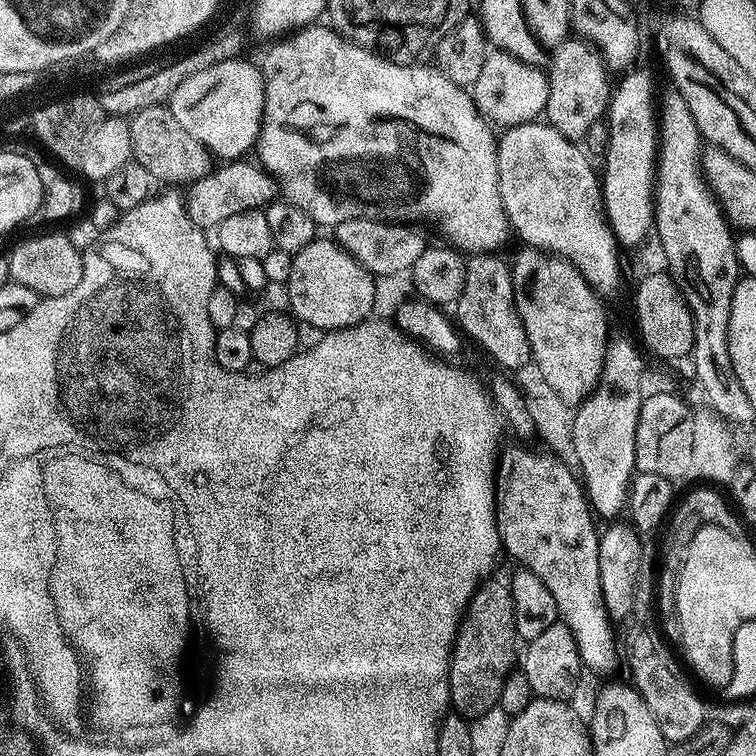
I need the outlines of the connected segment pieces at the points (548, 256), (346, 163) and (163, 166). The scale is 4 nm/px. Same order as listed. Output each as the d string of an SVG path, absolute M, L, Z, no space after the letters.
M538 248L521 249L511 265L512 285L516 309L530 338L534 368L562 403L579 406L597 388L610 343L601 297L569 260Z
M309 26L299 29L287 38L280 38L275 41L276 44L268 53L264 56L264 64L262 63L262 75L264 77L264 110L262 113L262 119L260 127L258 129L258 135L254 145L255 155L258 157L258 163L265 172L269 173L273 180L276 181L279 191L282 193L283 199L291 202L294 206L298 206L302 210L306 210L306 214L310 214L310 218L314 218L314 222L317 226L334 226L338 222L346 222L347 220L353 220L354 218L366 218L367 220L383 220L385 222L411 222L413 225L421 226L420 224L433 224L442 235L445 236L447 243L451 247L459 250L464 254L472 254L477 252L490 252L495 253L500 250L500 247L508 240L508 234L510 236L510 223L508 220L508 214L504 208L504 198L502 196L502 190L500 189L500 170L498 168L498 154L496 149L498 147L498 136L494 131L493 125L489 121L485 120L481 116L480 111L476 109L473 97L469 95L465 89L458 87L454 82L450 82L450 78L446 78L443 72L435 66L429 66L429 68L420 68L419 63L415 64L395 64L389 60L384 59L383 56L375 52L367 52L364 48L359 48L357 44L351 44L349 40L345 40L340 33L335 32L331 26Z
M167 107L142 108L131 117L132 155L146 170L150 170L153 181L165 180L168 186L187 186L195 180L206 178L212 173L214 156L207 144L186 134Z

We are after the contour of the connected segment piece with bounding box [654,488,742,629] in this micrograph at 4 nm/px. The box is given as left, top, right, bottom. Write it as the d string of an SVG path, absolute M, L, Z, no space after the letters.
M696 488L693 492L686 493L684 497L681 495L675 501L674 507L666 520L668 533L664 536L664 569L660 572L660 592L664 596L654 600L655 607L658 609L658 616L660 612L661 622L659 621L659 623L665 629L667 629L666 627L672 629L677 627L676 598L673 593L676 591L676 573L680 570L682 557L688 543L692 541L694 534L698 534L698 530L702 526L722 526L723 528L728 528L731 532L739 533L742 520L737 513L736 516L732 513L731 506L712 488Z

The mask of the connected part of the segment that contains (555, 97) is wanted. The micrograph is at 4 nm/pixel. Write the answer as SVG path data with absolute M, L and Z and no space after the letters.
M569 38L552 52L546 65L548 97L542 113L546 123L568 140L580 142L587 137L590 126L601 123L610 99L610 78L597 51L584 40Z

